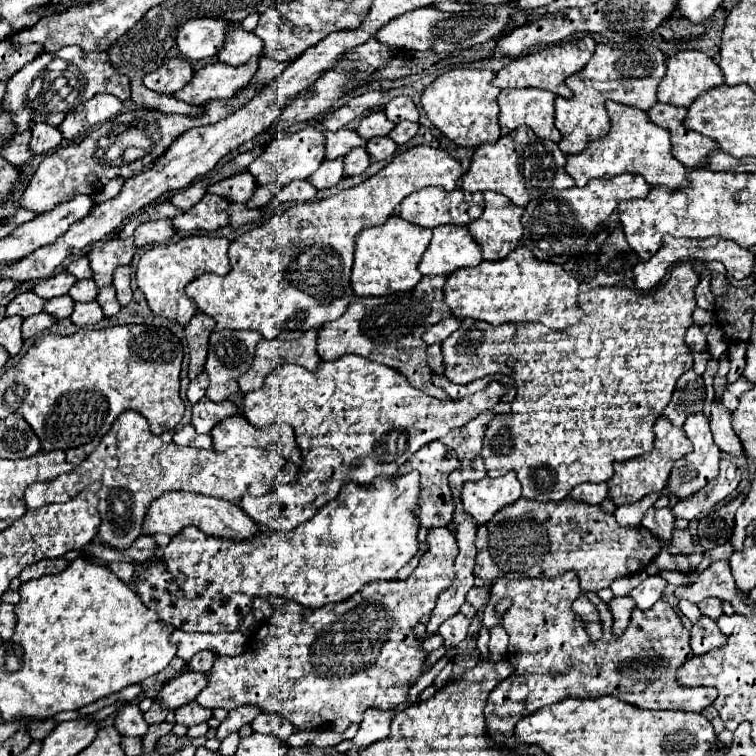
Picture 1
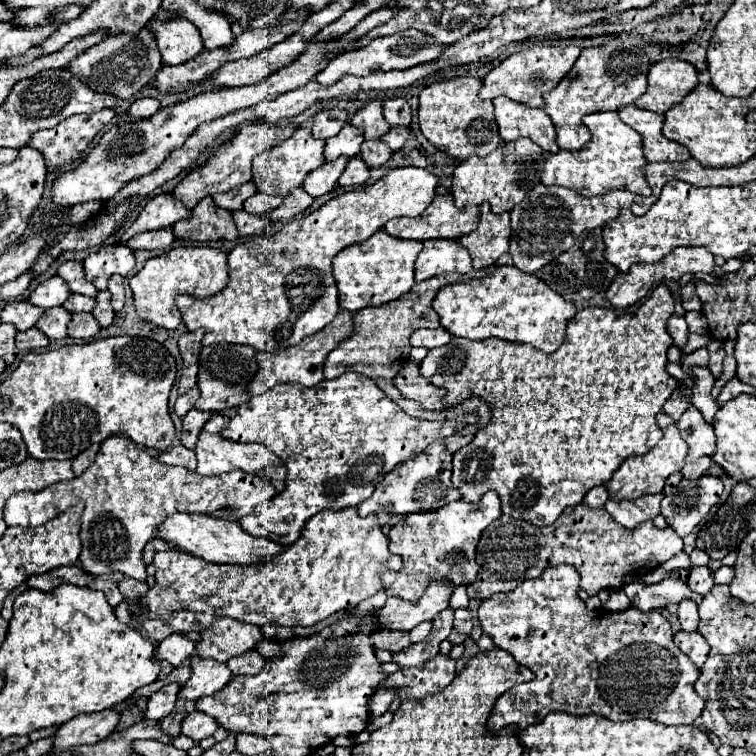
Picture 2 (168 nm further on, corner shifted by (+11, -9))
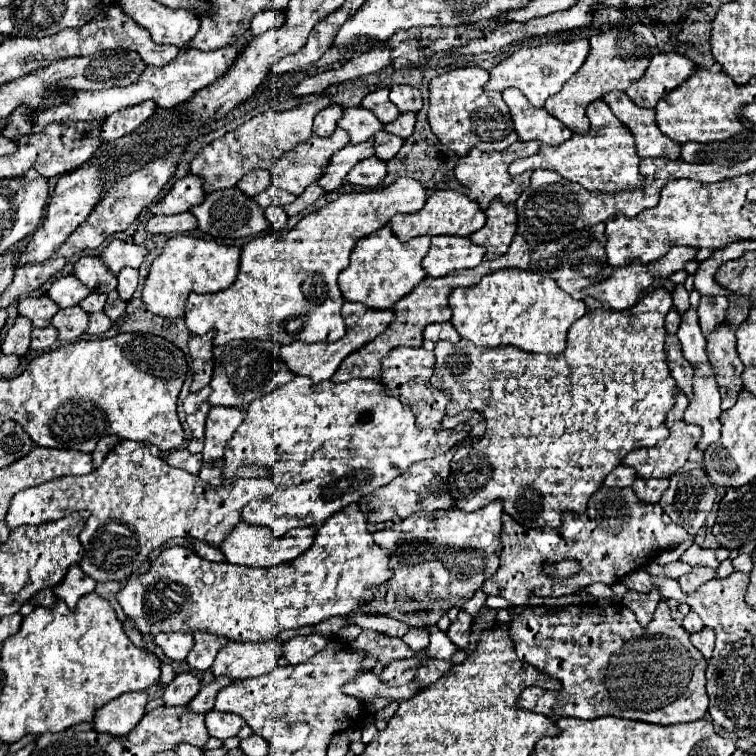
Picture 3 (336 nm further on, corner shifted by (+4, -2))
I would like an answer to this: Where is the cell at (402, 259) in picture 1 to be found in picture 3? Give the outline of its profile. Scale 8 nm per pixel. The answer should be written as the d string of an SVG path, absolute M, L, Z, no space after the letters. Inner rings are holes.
M387 225L373 235L359 239L351 251L349 267L339 273L339 287L343 297L347 301L363 303L371 309L391 309L395 301L411 293L425 279L427 273L421 267L421 259L427 255L427 251L429 237L419 237L403 243Z

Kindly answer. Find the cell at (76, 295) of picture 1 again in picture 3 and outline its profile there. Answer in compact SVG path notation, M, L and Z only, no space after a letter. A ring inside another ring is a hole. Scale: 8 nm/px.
M89 293L81 303L79 307L87 313L95 313L95 311L101 311L105 307L105 301L107 301L107 295L105 293Z

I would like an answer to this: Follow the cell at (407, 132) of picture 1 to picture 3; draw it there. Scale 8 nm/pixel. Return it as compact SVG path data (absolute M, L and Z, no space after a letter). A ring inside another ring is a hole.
M403 113L393 123L387 123L383 129L391 135L407 139L413 133L413 127L415 127L415 113Z

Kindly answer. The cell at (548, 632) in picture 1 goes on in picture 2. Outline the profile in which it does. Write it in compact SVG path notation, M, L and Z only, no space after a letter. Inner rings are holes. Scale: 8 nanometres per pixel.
M558 564L546 568L540 578L522 582L512 594L494 594L494 598L482 602L478 610L482 630L492 636L498 648L510 652L520 666L526 666L536 674L532 682L514 686L498 698L488 728L500 730L506 726L518 726L524 730L530 724L542 722L550 712L566 712L572 716L600 714L614 722L648 718L666 726L692 724L704 708L702 698L694 692L700 668L674 646L674 632L660 610L588 610L576 594L578 588L576 568L570 564Z

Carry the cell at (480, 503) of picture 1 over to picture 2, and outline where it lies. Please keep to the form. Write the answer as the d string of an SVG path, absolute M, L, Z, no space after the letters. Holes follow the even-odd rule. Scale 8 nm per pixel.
M486 492L478 504L450 502L436 512L406 514L396 526L392 526L388 540L390 552L402 558L402 570L386 574L382 588L388 596L396 596L408 602L418 602L430 582L452 582L454 588L468 586L478 576L476 546L482 530L500 516L500 498L496 492Z

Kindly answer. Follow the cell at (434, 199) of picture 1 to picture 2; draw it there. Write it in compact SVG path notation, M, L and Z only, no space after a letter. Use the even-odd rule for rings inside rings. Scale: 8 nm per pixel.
M444 194L444 196L434 196L434 200L430 202L430 206L424 210L420 218L392 218L384 226L384 230L390 236L402 238L402 240L430 240L430 238L458 240L464 234L476 230L478 222L480 222L480 210L476 206L466 206L460 210L454 206L454 198L450 194Z

